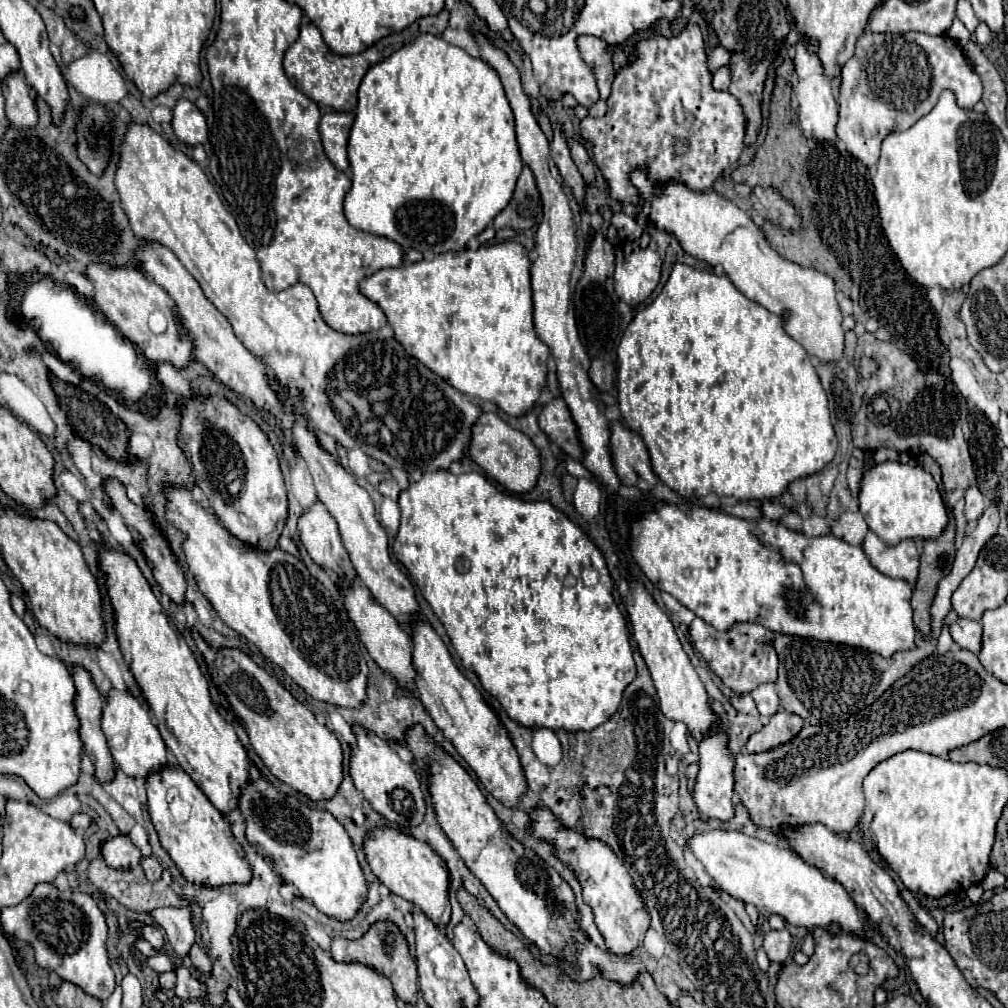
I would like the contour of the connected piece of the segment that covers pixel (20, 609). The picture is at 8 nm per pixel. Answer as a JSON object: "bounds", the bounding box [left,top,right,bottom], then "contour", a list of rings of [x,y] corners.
{"bounds":[11,595,35,631],"contour":[[[11,595],[11,605],[13,605],[13,611],[15,611],[15,613],[25,621],[25,625],[33,631],[33,629],[35,629],[35,625],[33,625],[33,615],[27,613],[27,607],[25,607],[23,599],[17,597],[17,595]]]}

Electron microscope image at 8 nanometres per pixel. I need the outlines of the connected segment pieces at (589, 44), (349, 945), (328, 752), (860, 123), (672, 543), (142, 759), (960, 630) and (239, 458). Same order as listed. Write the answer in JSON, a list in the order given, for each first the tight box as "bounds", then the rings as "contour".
[{"bounds":[579,37,613,99],"contour":[[[579,37],[579,49],[587,65],[593,67],[601,99],[607,99],[611,95],[611,83],[613,83],[613,63],[611,55],[607,53],[607,47],[603,41],[597,41],[595,37]]]},{"bounds":[331,921,419,1005],"contour":[[[389,921],[375,923],[369,929],[369,933],[365,937],[361,937],[359,941],[347,941],[347,939],[335,937],[333,945],[331,945],[331,957],[339,963],[363,963],[363,965],[375,969],[377,973],[385,975],[393,983],[393,989],[401,1001],[405,1001],[409,1005],[417,1003],[417,997],[419,997],[417,967],[415,967],[413,957],[409,955],[405,937],[399,933],[399,929],[393,923],[389,923]]]},{"bounds":[217,649,343,801],"contour":[[[239,649],[217,651],[217,671],[219,689],[243,721],[253,749],[269,771],[311,801],[333,799],[343,781],[343,751],[335,733],[317,723],[307,707]]]},{"bounds":[837,31,983,167],"contour":[[[865,31],[857,41],[855,55],[841,69],[837,137],[865,167],[873,167],[879,159],[881,141],[889,133],[903,131],[929,113],[945,89],[955,93],[961,109],[973,109],[983,93],[979,75],[951,37],[933,37],[917,31]]]},{"bounds":[631,503,915,657],"contour":[[[693,503],[657,505],[653,511],[643,511],[643,519],[635,521],[631,527],[631,549],[635,563],[643,569],[645,577],[657,589],[673,595],[681,605],[691,609],[697,617],[713,625],[717,631],[729,631],[735,623],[753,621],[761,623],[771,633],[853,645],[877,651],[883,657],[913,649],[915,625],[909,605],[911,587],[903,579],[893,579],[879,573],[869,563],[861,545],[849,545],[833,533],[811,537],[807,543],[803,543],[803,533],[787,529],[783,523],[773,523],[765,517],[747,521]]]},{"bounds":[101,689,167,779],"contour":[[[111,689],[107,695],[107,703],[103,709],[101,729],[107,737],[107,745],[111,749],[111,755],[115,759],[115,765],[127,775],[127,777],[141,777],[147,779],[151,773],[157,773],[167,767],[167,747],[161,739],[159,729],[155,727],[149,711],[129,693],[121,693],[117,689]]]},{"bounds":[949,619,983,653],"contour":[[[957,619],[955,623],[949,625],[949,631],[951,631],[953,641],[959,647],[969,649],[971,653],[979,653],[979,649],[981,649],[981,633],[983,633],[979,621]]]},{"bounds":[179,399,287,551],"contour":[[[189,399],[183,411],[179,445],[191,461],[193,473],[197,473],[197,485],[203,489],[203,493],[207,493],[209,503],[213,505],[223,527],[249,547],[261,551],[275,549],[281,537],[281,529],[287,523],[287,491],[279,469],[277,453],[269,445],[267,435],[259,429],[259,425],[239,413],[237,407],[233,407],[225,399]]]}]

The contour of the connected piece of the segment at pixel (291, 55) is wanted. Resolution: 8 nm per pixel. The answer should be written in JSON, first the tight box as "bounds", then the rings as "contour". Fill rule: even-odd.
{"bounds":[283,25,415,111],"contour":[[[303,25],[301,33],[297,37],[297,41],[287,49],[285,57],[283,57],[283,67],[285,67],[285,75],[289,77],[289,71],[293,75],[295,87],[305,93],[311,101],[315,101],[321,107],[331,107],[335,111],[355,111],[357,109],[357,89],[361,85],[361,79],[365,77],[367,69],[371,65],[375,65],[377,61],[385,59],[389,55],[389,51],[393,51],[393,45],[403,45],[407,43],[411,37],[415,37],[415,29],[407,29],[399,35],[391,35],[385,37],[383,41],[371,45],[369,49],[365,49],[363,53],[357,55],[349,55],[349,57],[339,57],[335,55],[323,41],[319,29],[315,25]]]}

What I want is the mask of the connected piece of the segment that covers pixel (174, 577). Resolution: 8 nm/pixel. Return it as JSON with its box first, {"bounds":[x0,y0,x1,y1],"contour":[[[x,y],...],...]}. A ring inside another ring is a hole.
{"bounds":[105,477,187,605],"contour":[[[115,477],[105,479],[105,489],[107,489],[107,495],[111,497],[113,507],[115,507],[115,509],[121,513],[121,517],[125,519],[125,525],[127,525],[127,529],[131,531],[133,539],[141,545],[141,549],[143,549],[143,553],[145,553],[145,557],[147,557],[147,565],[151,567],[153,577],[155,577],[155,581],[161,585],[163,593],[167,593],[167,595],[171,597],[173,603],[183,605],[183,603],[185,603],[185,591],[187,591],[185,575],[183,575],[181,567],[177,565],[175,555],[171,553],[169,545],[167,545],[165,539],[163,539],[163,535],[157,531],[157,527],[155,527],[155,525],[151,523],[151,519],[147,517],[147,511],[141,509],[141,507],[137,507],[135,503],[131,503],[131,501],[127,499],[127,495],[125,495],[125,487],[123,487],[123,483],[121,483],[119,479],[115,479]]]}

